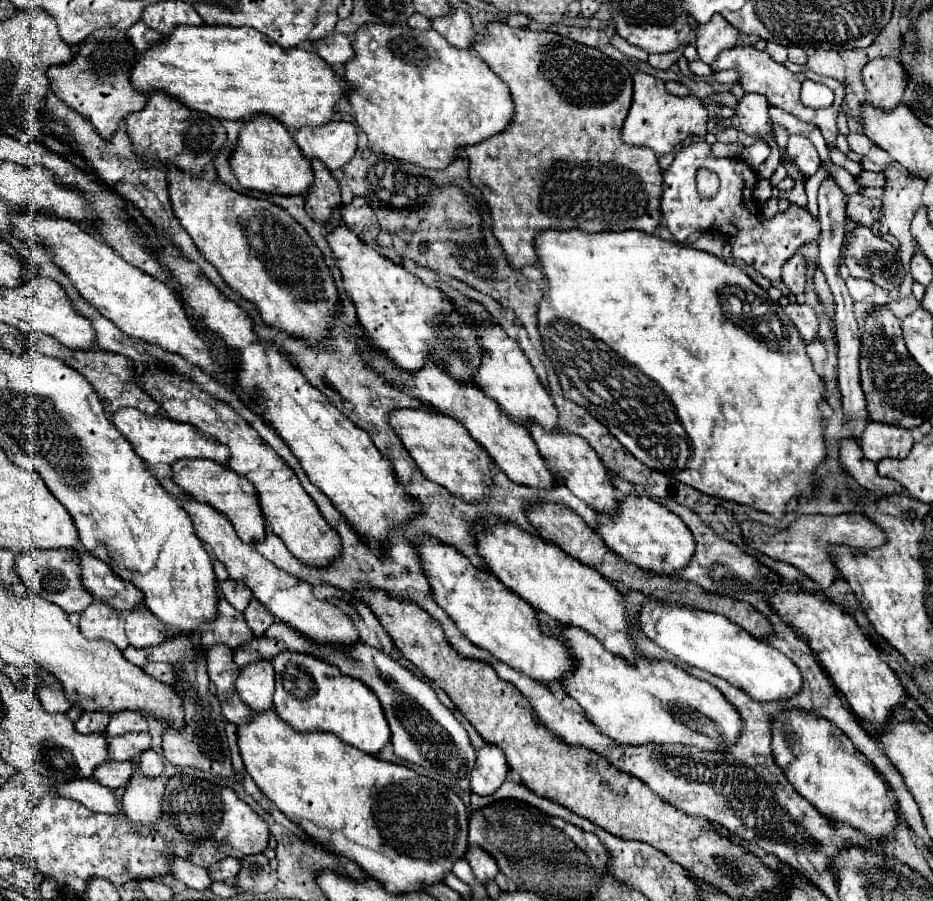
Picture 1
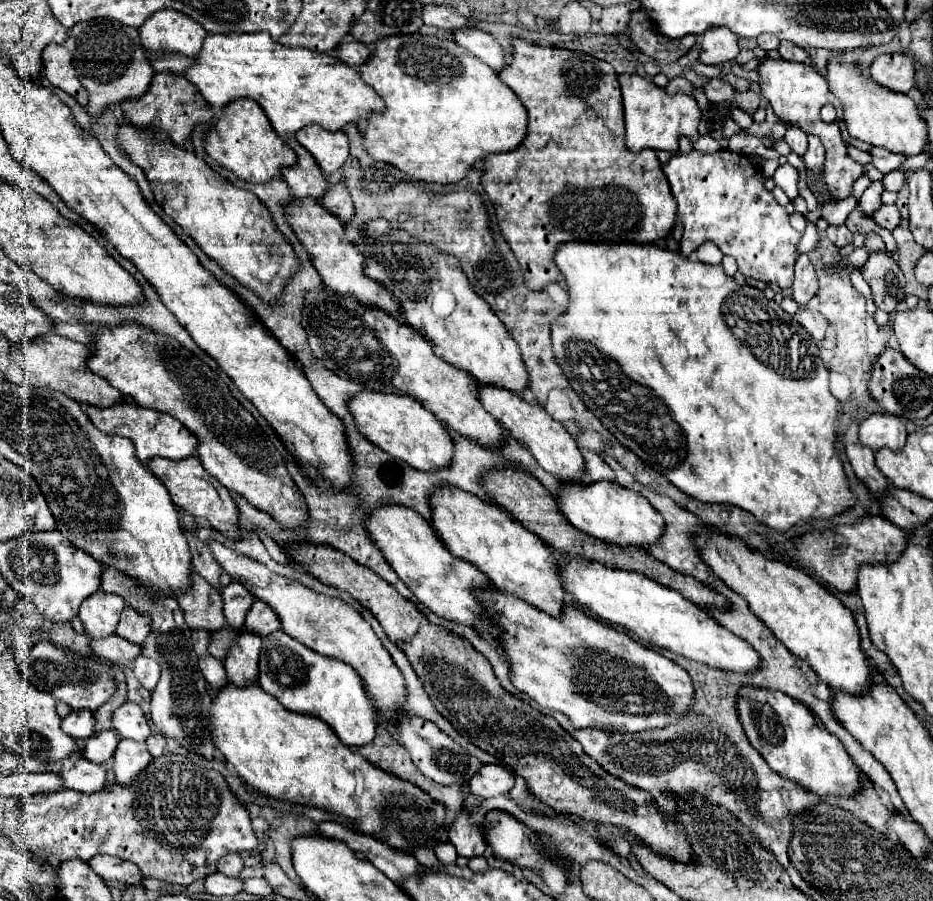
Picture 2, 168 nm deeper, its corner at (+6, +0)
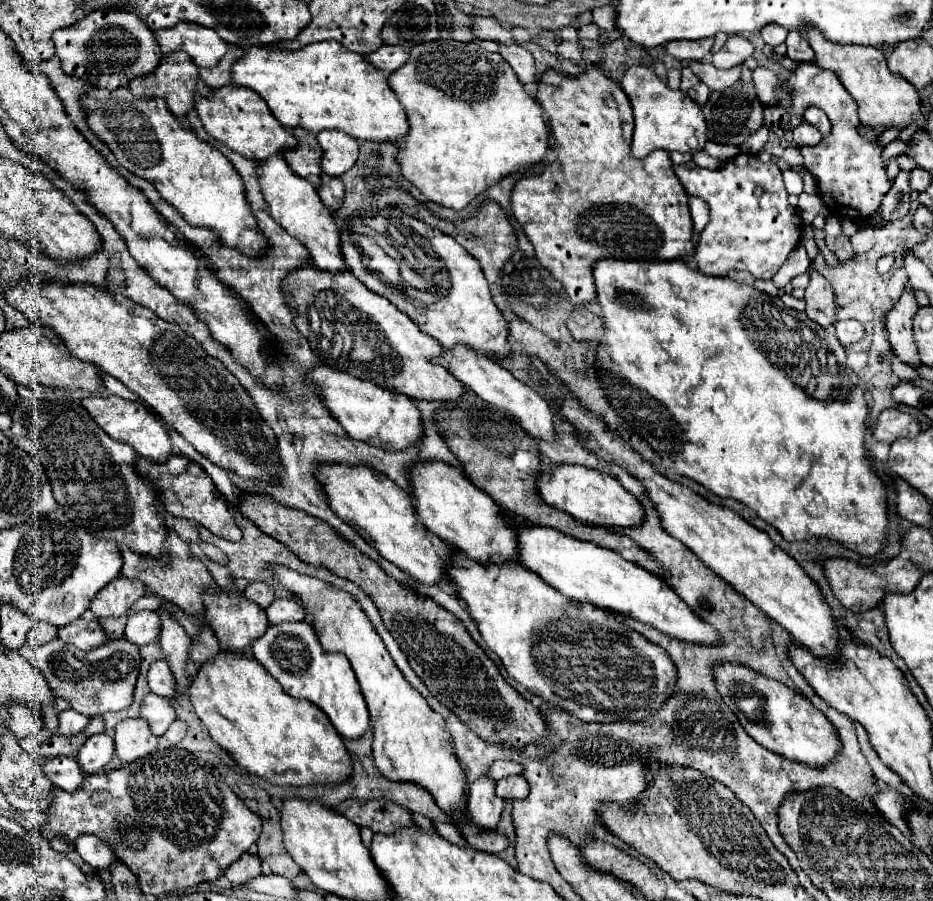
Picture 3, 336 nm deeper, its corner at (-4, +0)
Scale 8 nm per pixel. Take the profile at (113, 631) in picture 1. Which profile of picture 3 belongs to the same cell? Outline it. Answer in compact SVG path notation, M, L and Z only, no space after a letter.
M127 576L115 578L115 582L109 582L99 594L95 594L91 602L91 610L95 616L101 618L115 618L129 610L129 606L147 594L147 586L139 580L131 580Z

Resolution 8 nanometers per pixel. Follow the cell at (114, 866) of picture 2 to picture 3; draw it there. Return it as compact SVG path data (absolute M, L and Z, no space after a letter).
M83 834L75 840L75 848L79 852L79 856L93 868L99 870L107 870L107 866L111 866L111 862L115 862L115 854L111 854L109 846L103 844L97 836L91 834Z

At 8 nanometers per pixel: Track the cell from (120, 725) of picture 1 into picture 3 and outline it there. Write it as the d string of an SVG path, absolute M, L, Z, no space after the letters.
M149 694L149 696L143 700L141 716L149 722L149 726L151 726L151 730L153 730L155 736L163 736L163 734L167 732L167 728L169 728L169 726L175 722L175 718L177 718L171 700L161 698L161 696L157 696L157 694Z

